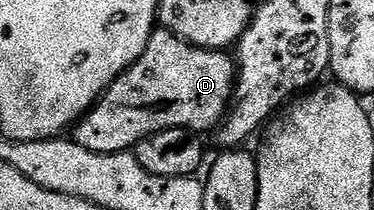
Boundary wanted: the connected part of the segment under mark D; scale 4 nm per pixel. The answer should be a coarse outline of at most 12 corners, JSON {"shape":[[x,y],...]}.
{"shape":[[173,31],[75,124],[94,153],[185,127],[215,132],[238,63]]}

